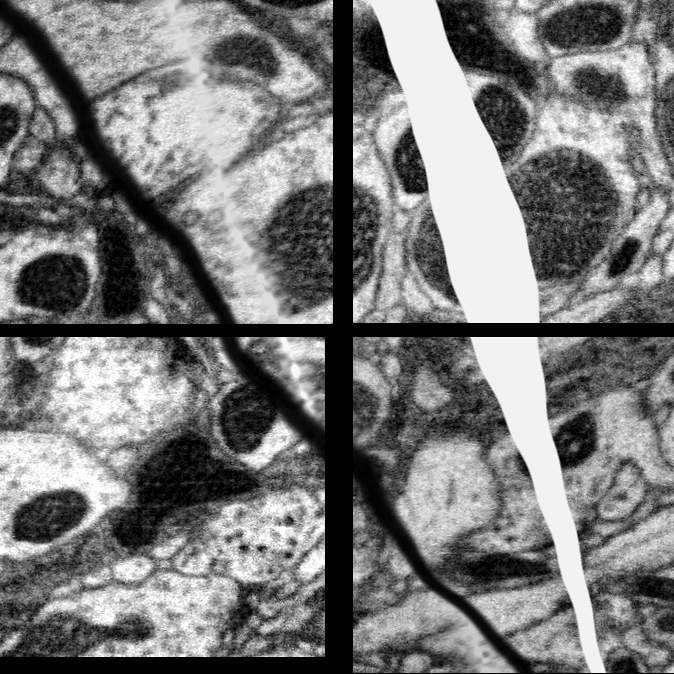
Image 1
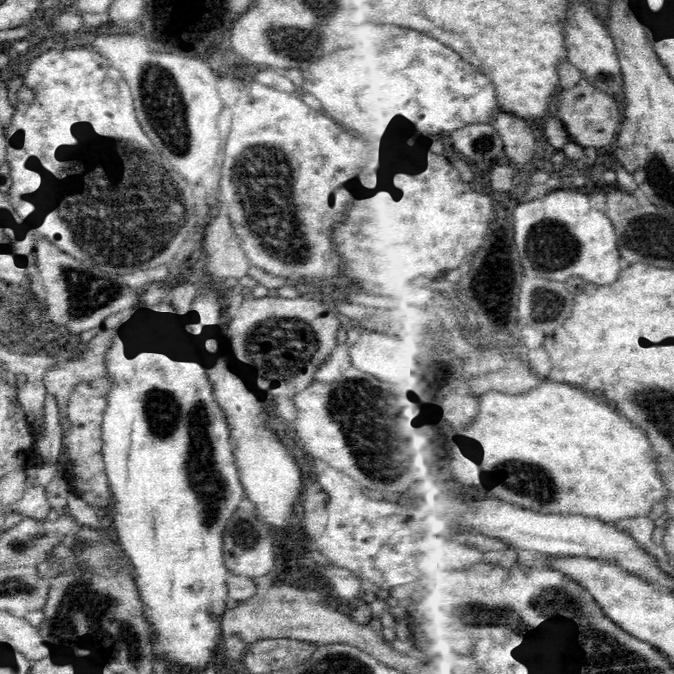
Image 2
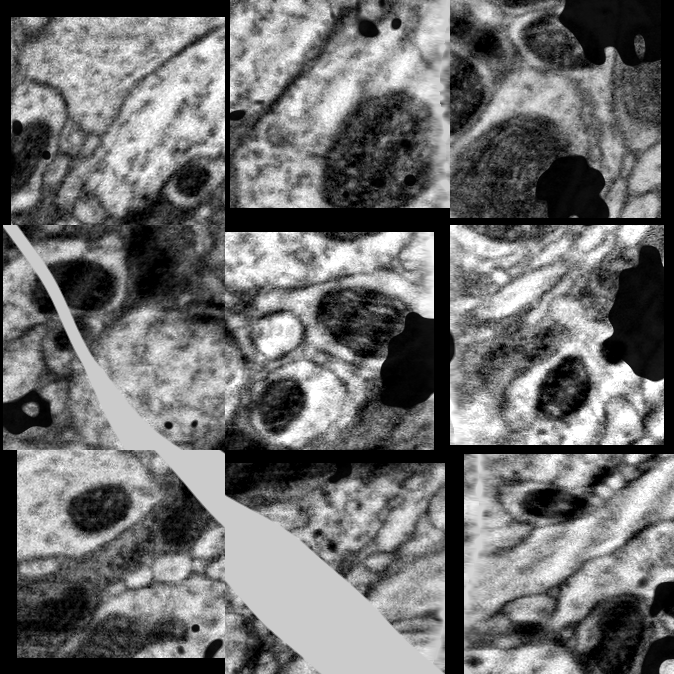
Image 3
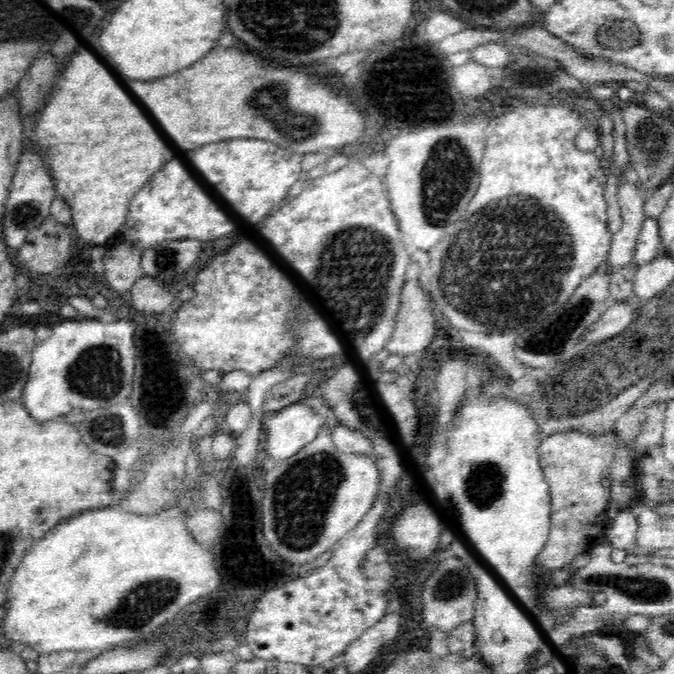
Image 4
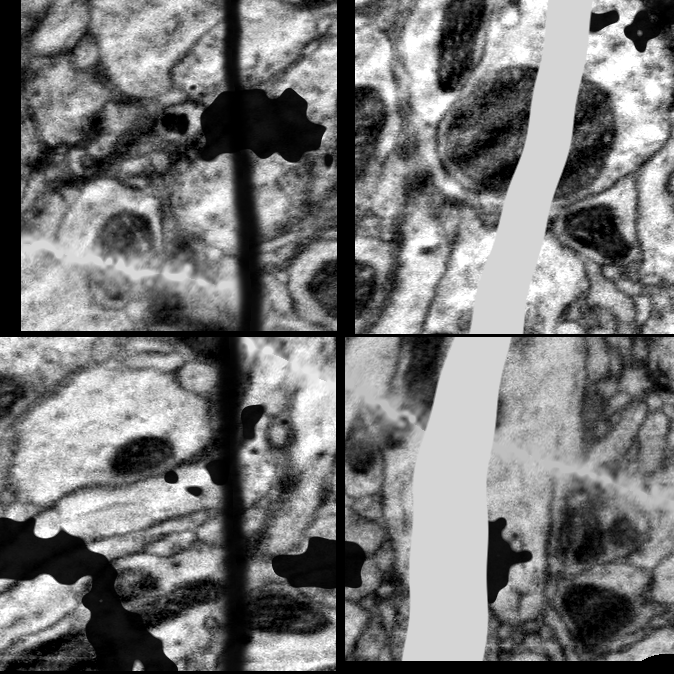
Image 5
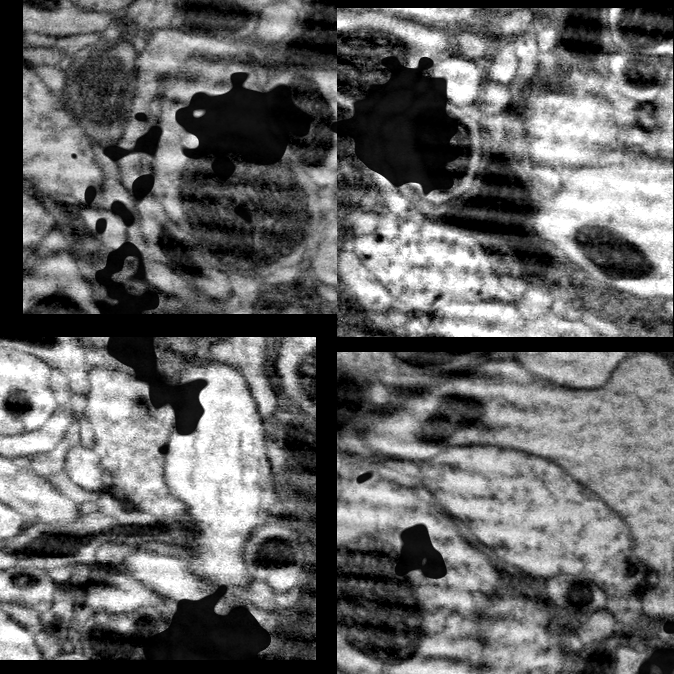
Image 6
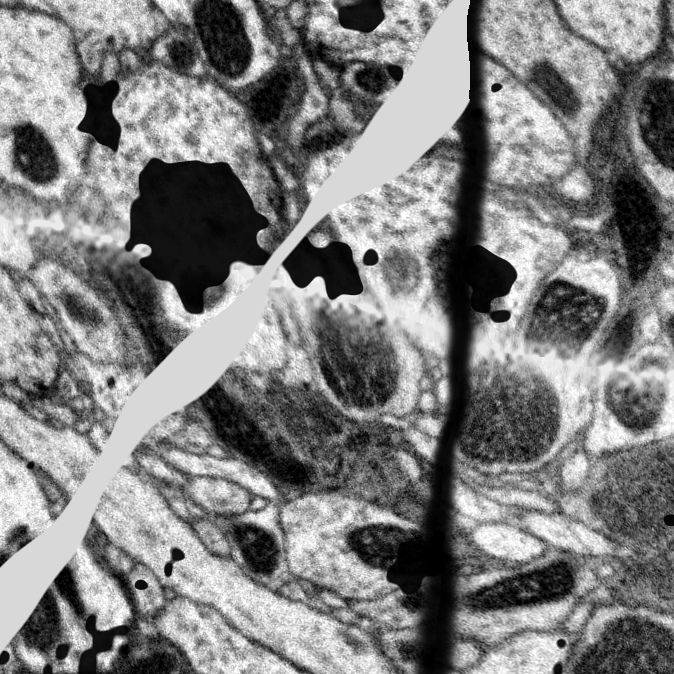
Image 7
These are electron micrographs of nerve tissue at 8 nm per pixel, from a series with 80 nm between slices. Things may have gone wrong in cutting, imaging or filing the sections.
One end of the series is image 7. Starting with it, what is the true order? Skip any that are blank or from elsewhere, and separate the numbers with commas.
7, 3, 1, 6, 4, 2, 5

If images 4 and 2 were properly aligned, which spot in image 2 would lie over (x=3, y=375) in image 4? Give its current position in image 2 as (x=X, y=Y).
(x=645, y=239)

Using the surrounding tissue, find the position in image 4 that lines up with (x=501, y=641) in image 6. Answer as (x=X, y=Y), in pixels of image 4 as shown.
(x=252, y=308)

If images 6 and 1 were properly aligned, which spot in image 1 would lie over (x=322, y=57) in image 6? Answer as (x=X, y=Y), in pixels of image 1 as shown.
(x=483, y=61)

